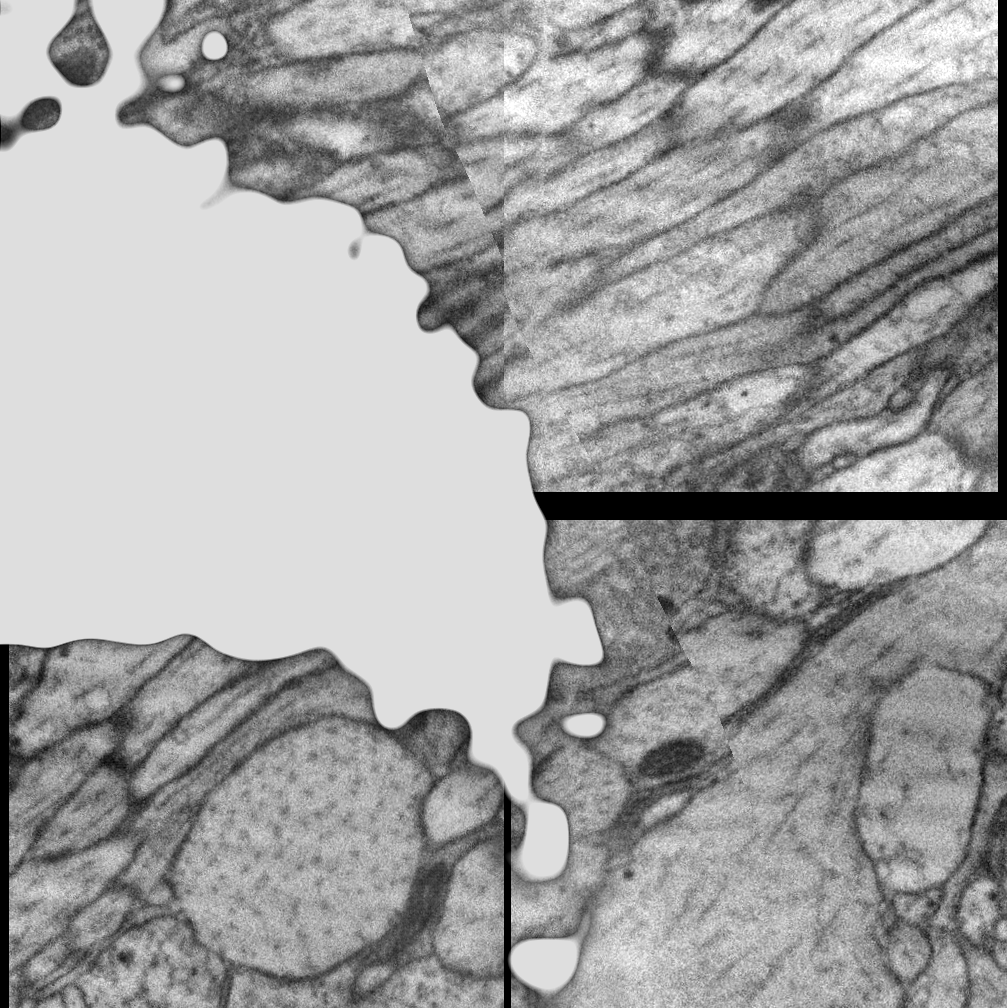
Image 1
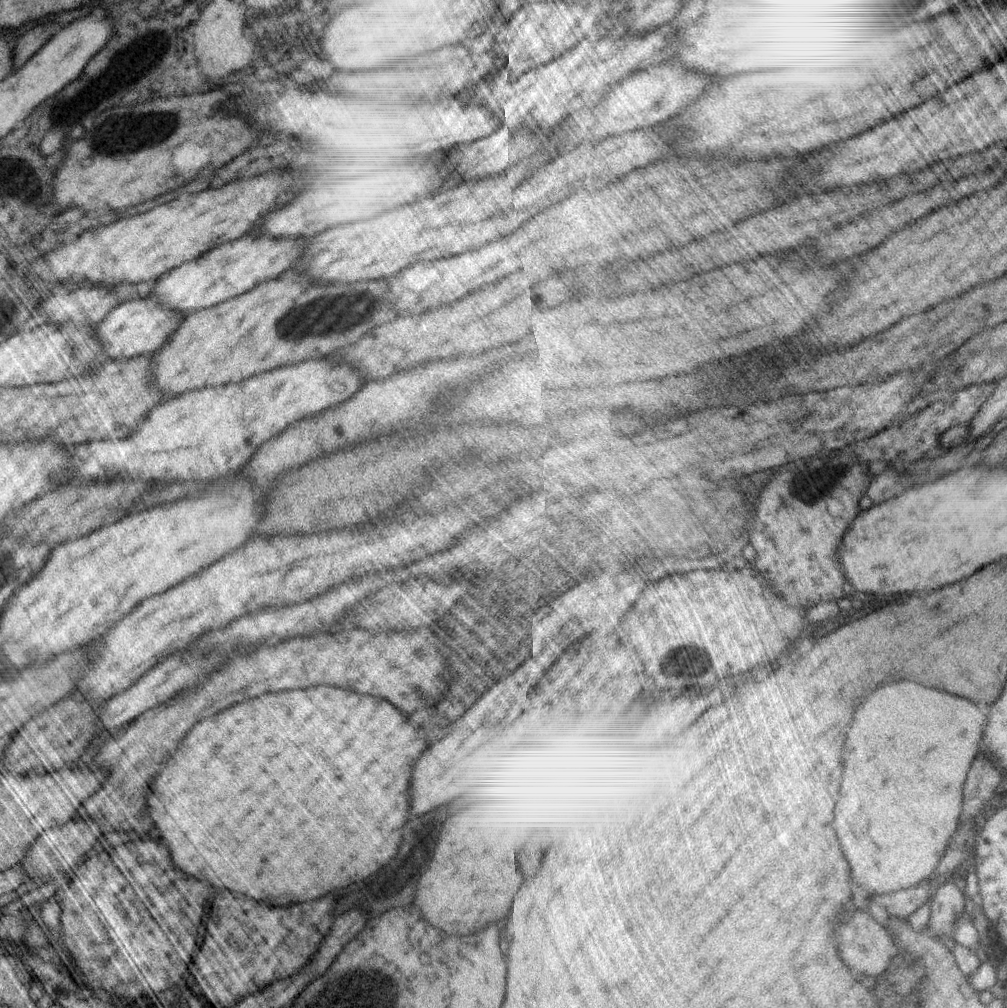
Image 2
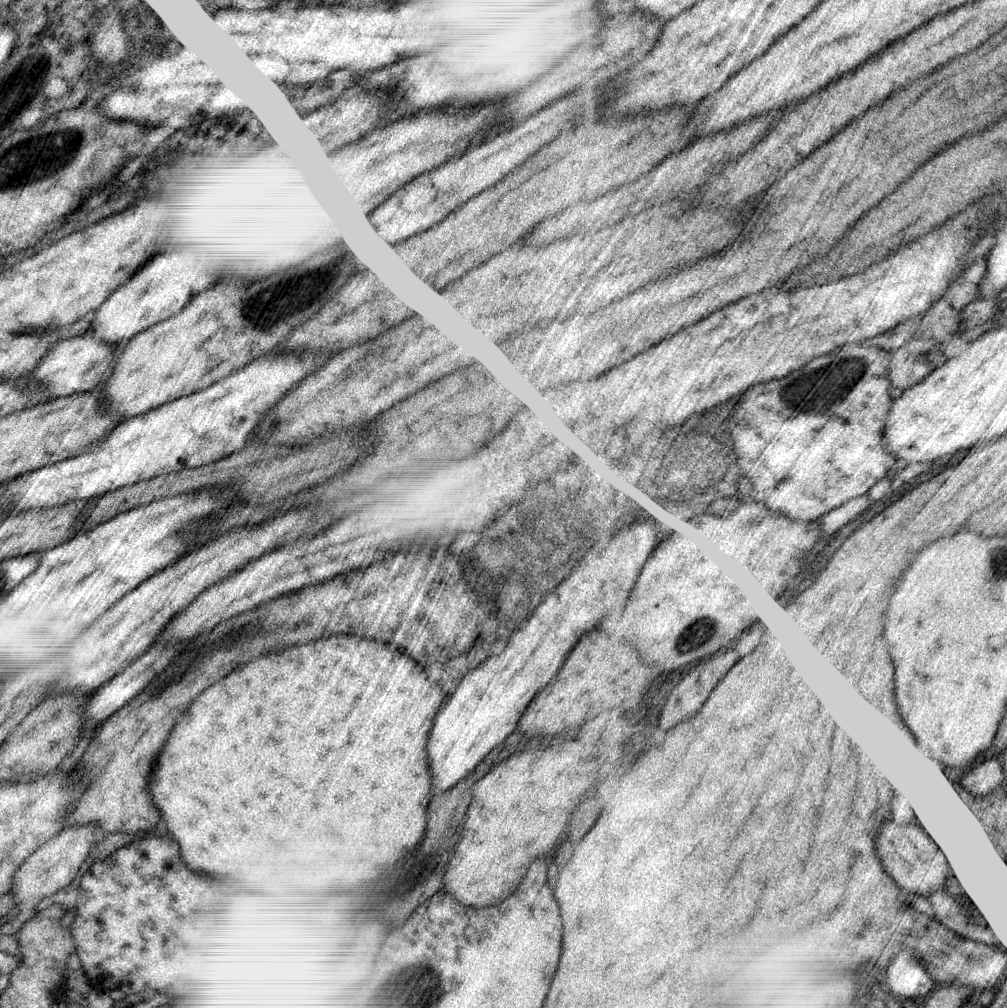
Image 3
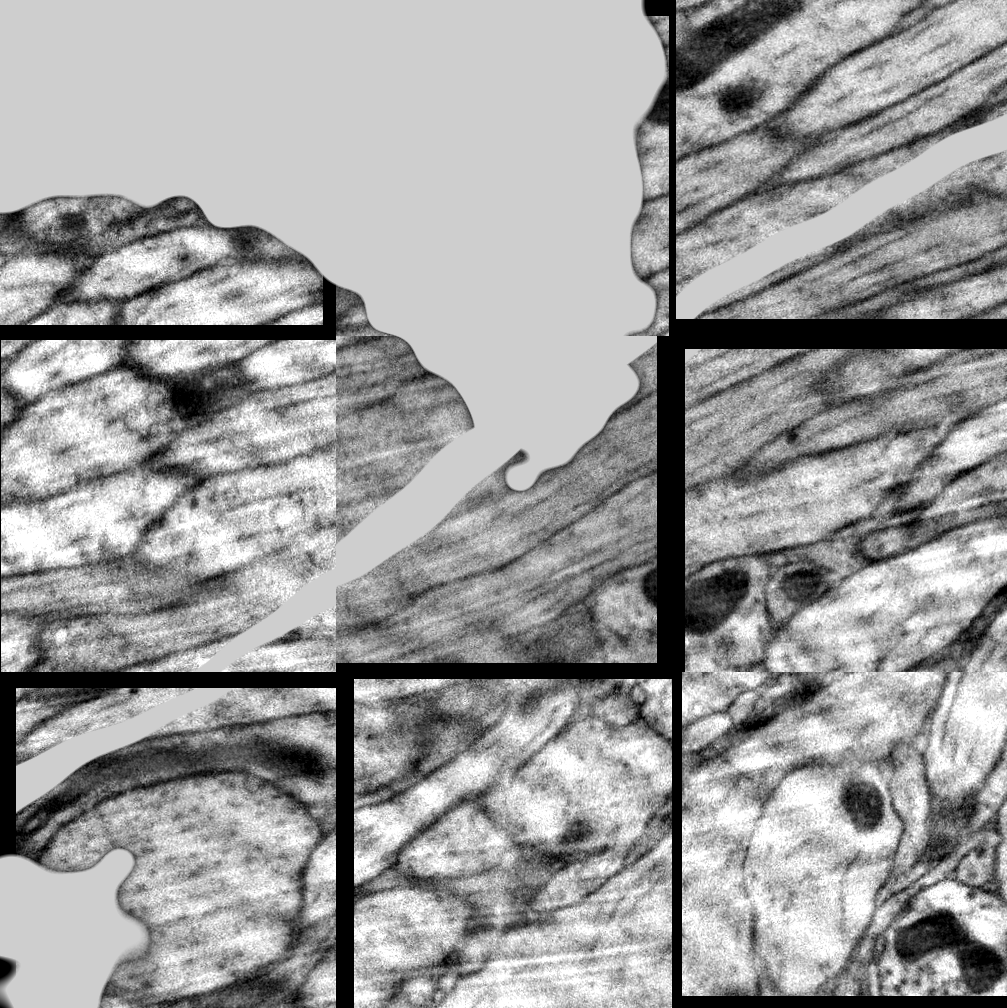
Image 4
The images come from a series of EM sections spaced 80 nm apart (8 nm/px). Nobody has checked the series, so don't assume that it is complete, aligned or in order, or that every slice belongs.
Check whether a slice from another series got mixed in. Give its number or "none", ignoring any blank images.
none

